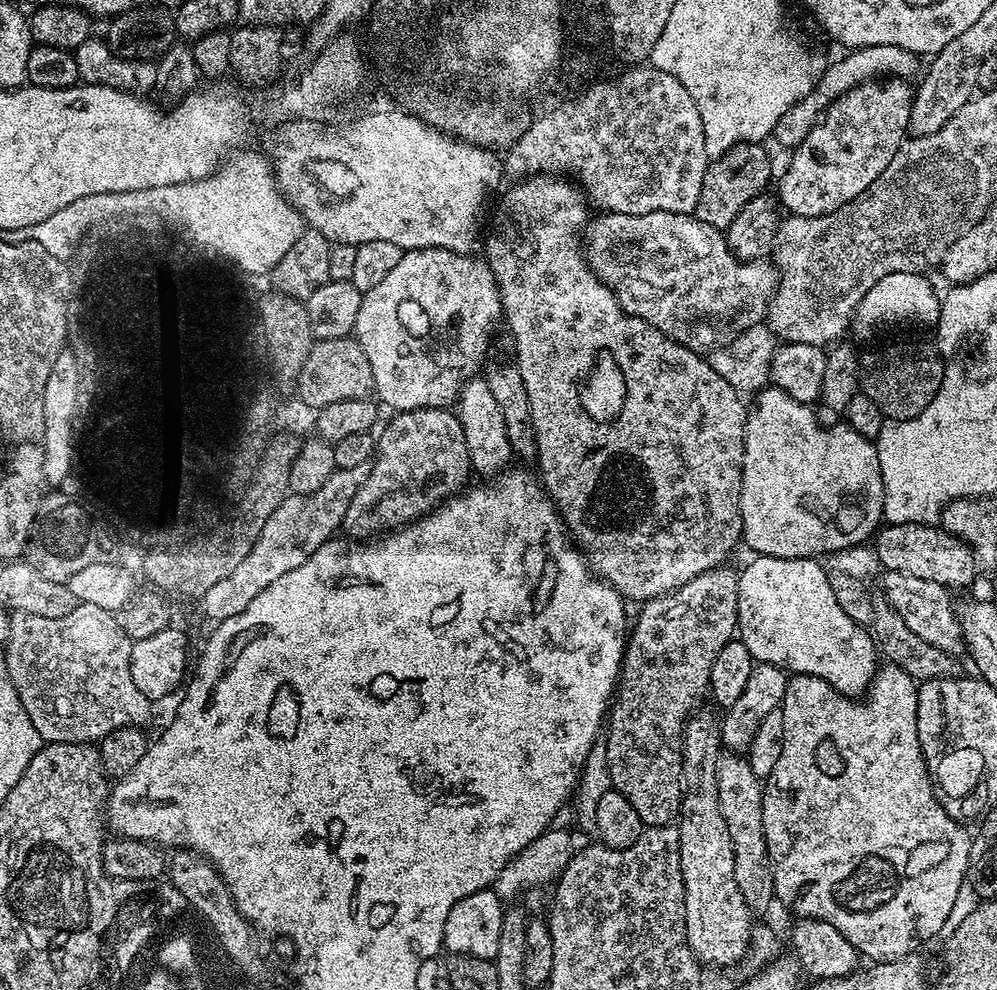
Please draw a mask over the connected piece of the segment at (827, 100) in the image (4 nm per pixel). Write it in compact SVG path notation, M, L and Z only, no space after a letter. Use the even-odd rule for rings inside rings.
M866 46L849 51L848 56L841 58L837 64L832 64L823 69L810 94L802 98L782 118L778 118L774 140L777 140L782 147L787 150L795 150L806 138L806 134L812 125L819 121L821 115L840 96L845 96L852 88L857 88L859 84L866 84L875 81L877 78L909 78L916 72L917 53L907 52L898 46Z

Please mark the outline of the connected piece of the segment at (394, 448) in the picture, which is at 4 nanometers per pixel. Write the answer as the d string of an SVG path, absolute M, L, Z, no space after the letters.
M396 412L384 433L379 433L378 455L371 465L372 473L363 477L342 525L353 541L368 542L411 524L437 511L441 504L451 500L469 483L472 464L467 454L466 435L456 414L444 415L448 414L428 414L423 420L420 412Z

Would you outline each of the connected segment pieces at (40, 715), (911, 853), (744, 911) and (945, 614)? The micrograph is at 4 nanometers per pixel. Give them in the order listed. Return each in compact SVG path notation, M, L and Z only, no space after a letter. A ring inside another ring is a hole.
M77 603L70 614L62 618L40 618L36 614L13 611L8 649L2 658L8 667L10 682L34 722L43 743L85 744L97 743L109 736L116 728L144 726L153 705L148 696L134 686L130 678L130 654L133 640L116 621L116 613L102 610L102 606Z
M796 674L789 679L780 713L782 714L784 730L792 730L792 732L796 730L796 736L784 736L782 754L778 754L778 762L774 762L774 770L770 770L770 774L763 781L762 830L768 847L768 858L772 865L772 887L777 901L781 900L782 903L789 904L797 912L797 917L816 917L819 920L828 920L853 944L861 957L866 958L866 956L869 956L869 961L901 960L904 957L913 955L917 951L916 947L923 940L928 940L931 936L934 936L934 938L940 936L946 918L950 918L950 910L954 907L954 898L958 898L958 890L966 882L968 855L970 854L972 841L969 833L964 833L960 829L963 827L944 811L943 803L941 803L934 791L934 784L930 779L924 756L920 753L920 741L915 738L909 738L908 741L900 740L900 731L907 724L909 727L913 723L913 713L908 711L889 714L888 756L880 757L876 756L876 708L872 704L860 703L864 702L856 698L841 696L838 690L834 690L825 680L817 676ZM837 698L838 702L842 702L838 706L840 720L830 722L830 720L816 718L814 710L822 708L822 706L814 706L816 702L818 704L836 702ZM798 730L804 730L804 736L798 736ZM816 730L840 730L842 734L848 734L848 736L818 736Z
M696 714L684 726L684 774L682 777L682 795L678 813L680 830L680 873L684 879L682 903L684 914L682 927L688 935L688 944L701 965L718 964L724 970L727 964L736 964L749 955L749 940L752 936L754 920L748 903L742 898L742 890L738 890L738 882L734 878L734 846L730 838L730 830L722 818L722 810L718 806L718 786L716 782L716 762L722 755L722 741L717 721L708 716Z
M885 571L883 575L883 599L902 616L902 621L906 622L919 638L924 638L926 642L951 654L956 652L956 647L964 644L962 620L954 600L952 604L953 593L949 589L938 582L930 582L926 578L903 576L900 572Z

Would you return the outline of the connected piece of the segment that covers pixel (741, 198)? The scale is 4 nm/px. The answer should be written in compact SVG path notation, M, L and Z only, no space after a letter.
M763 143L736 144L726 154L715 157L708 165L708 173L702 182L702 194L698 198L698 206L694 213L696 219L701 220L706 226L714 226L721 230L727 230L730 222L739 214L740 208L746 206L754 197L761 195L768 184L768 179L772 176L772 164L768 161L768 152L764 149Z

